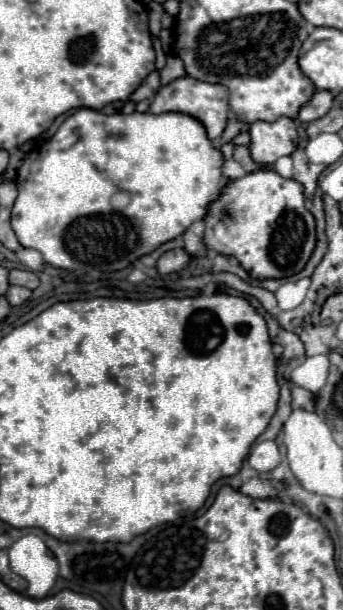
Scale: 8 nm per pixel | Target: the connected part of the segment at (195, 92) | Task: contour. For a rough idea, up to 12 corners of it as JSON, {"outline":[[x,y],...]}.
{"outline":[[185,75],[157,91],[151,113],[193,115],[209,139],[225,131],[229,93]]}

